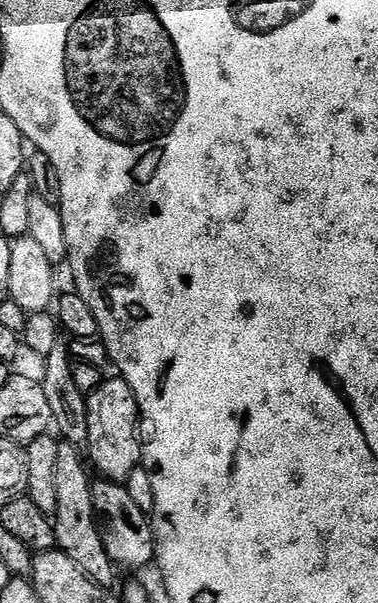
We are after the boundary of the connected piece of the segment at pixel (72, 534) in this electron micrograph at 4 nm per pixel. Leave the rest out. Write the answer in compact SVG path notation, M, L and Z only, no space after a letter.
M62 443L56 458L56 511L52 520L58 540L57 548L68 555L68 559L77 563L84 575L91 577L100 586L110 587L114 581L116 566L104 547L98 514L94 512L91 470L83 454L81 457L78 453L81 453L79 446Z

